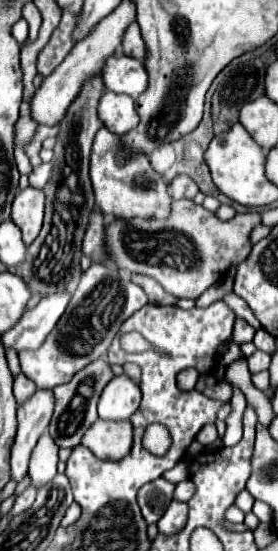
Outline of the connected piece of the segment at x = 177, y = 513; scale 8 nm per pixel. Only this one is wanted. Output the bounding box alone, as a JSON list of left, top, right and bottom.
[157,499,189,535]

